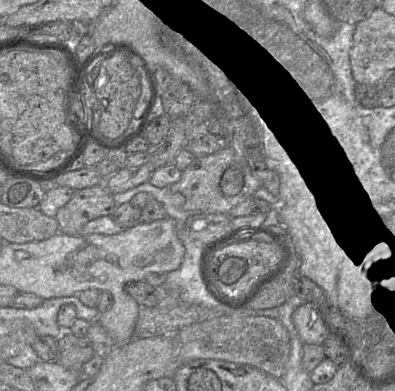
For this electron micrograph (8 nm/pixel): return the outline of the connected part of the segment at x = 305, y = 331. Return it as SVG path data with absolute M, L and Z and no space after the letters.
M302 303L293 312L292 320L303 344L323 345L330 335L313 304Z

